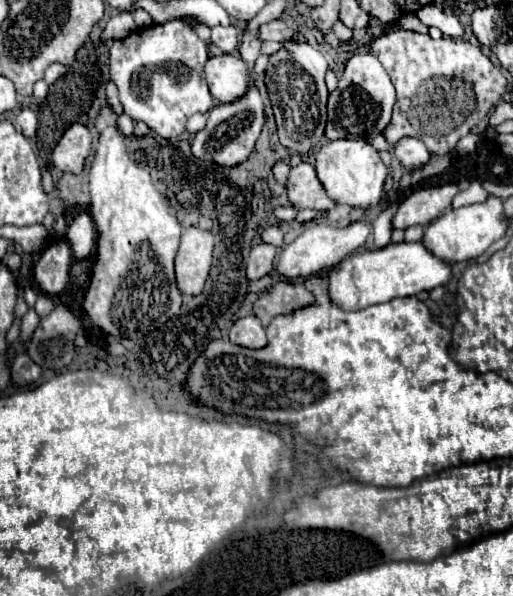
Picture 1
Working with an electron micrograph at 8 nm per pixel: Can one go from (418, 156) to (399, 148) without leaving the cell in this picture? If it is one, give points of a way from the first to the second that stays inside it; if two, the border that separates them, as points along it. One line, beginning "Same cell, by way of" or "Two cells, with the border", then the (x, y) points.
Same cell, by way of (417, 149)

